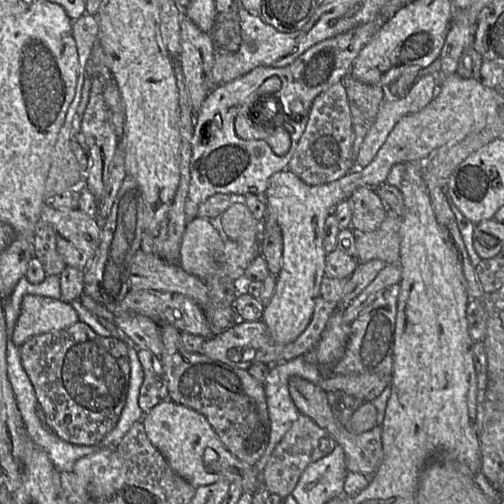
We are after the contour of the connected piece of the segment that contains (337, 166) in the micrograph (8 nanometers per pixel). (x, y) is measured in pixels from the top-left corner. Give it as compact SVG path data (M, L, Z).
M343 80L320 93L313 101L308 121L287 169L308 185L338 180L356 166L353 152L354 131Z

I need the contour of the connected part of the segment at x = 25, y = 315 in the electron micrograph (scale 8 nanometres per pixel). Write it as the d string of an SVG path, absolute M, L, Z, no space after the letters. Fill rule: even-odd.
M25 295L21 302L12 341L20 347L34 336L64 330L78 321L73 306L61 299Z

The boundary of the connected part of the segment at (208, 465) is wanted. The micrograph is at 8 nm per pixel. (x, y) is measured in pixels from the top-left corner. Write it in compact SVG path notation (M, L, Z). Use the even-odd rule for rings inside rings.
M166 399L145 414L141 422L151 444L165 458L172 471L193 488L226 481L238 485L243 493L253 495L262 487L260 474L224 448L200 413Z

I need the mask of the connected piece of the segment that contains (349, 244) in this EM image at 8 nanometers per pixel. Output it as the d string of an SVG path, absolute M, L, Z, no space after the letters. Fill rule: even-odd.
M351 227L340 230L335 249L326 255L327 276L349 279L354 273L360 263L355 236L356 232Z

